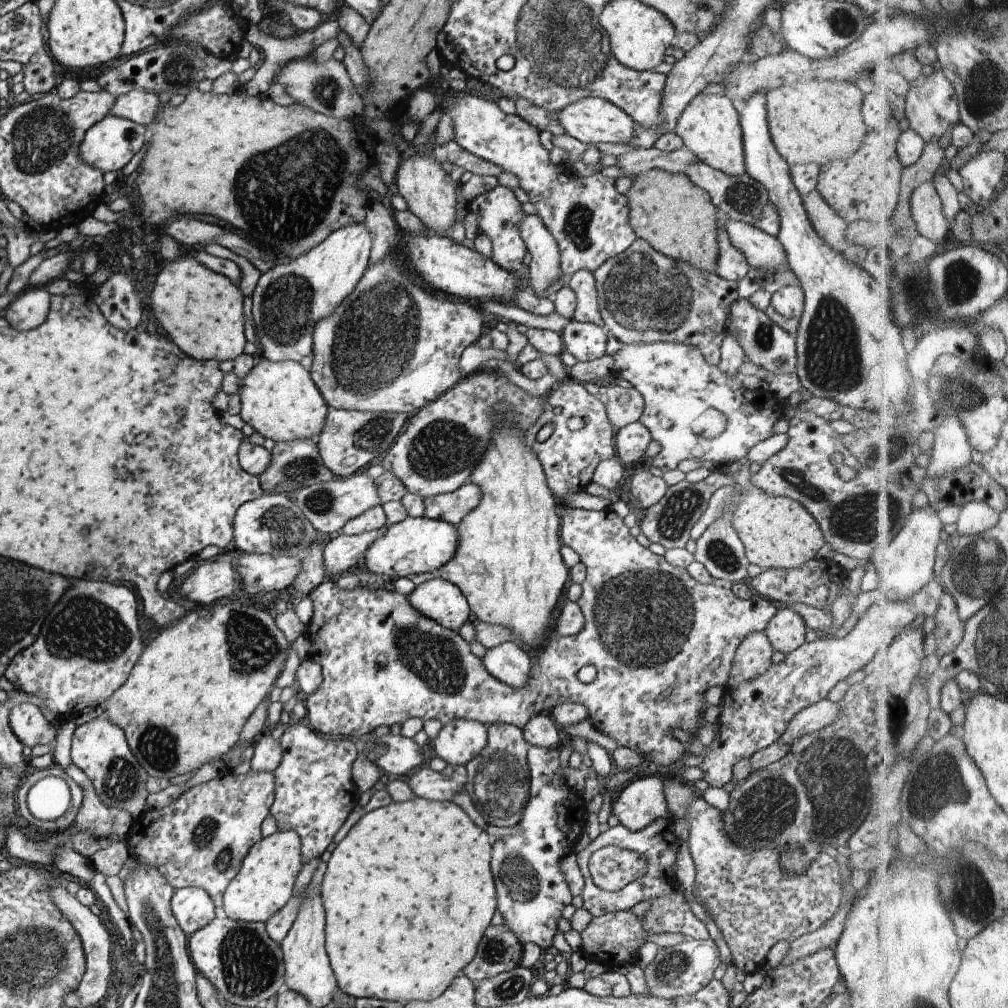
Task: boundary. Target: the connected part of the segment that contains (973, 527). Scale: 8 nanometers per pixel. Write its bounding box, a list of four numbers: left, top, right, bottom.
[959,501,1002,535]

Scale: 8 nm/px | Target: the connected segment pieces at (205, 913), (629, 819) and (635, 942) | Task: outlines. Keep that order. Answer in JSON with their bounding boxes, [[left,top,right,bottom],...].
[[171,887,218,934],[607,776,670,831],[580,909,645,965]]

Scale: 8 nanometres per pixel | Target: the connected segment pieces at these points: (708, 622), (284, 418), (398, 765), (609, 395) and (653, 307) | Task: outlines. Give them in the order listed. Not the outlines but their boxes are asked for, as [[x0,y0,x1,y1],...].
[[305,505,778,768],[238,357,329,443],[372,733,425,778],[604,385,645,429],[593,238,740,366]]

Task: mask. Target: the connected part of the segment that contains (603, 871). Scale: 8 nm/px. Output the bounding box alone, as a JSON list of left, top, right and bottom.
[589,845,647,891]

